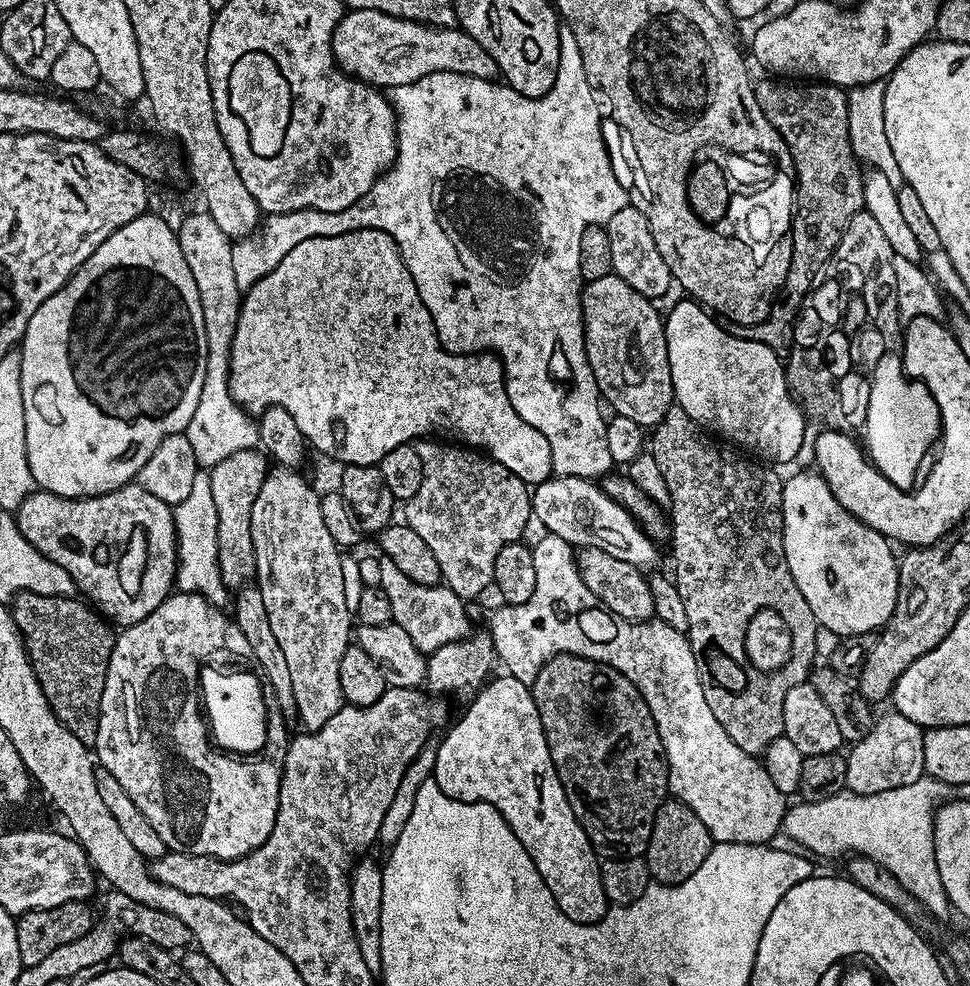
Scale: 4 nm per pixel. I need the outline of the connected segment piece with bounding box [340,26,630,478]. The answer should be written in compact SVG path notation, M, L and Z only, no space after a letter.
M567 26L560 29L559 75L548 91L547 98L523 96L512 88L499 88L498 85L496 80L483 80L466 72L431 72L418 78L418 82L391 89L390 103L396 113L396 161L384 175L376 179L374 186L370 186L366 194L362 194L362 198L358 198L358 202L354 202L354 206L346 206L348 216L340 216L340 234L367 228L390 234L390 238L394 238L394 242L406 257L410 278L414 278L414 286L418 286L418 294L426 310L430 310L430 318L436 327L440 345L448 352L457 354L489 351L499 356L504 364L506 394L514 410L518 410L522 422L546 434L552 451L553 469L564 469L570 476L603 478L613 471L614 465L610 458L610 449L606 446L606 412L602 407L602 397L596 385L594 370L590 370L584 345L584 315L580 309L580 243L582 234L591 224L606 222L614 218L618 210L629 207L630 192L619 185L611 168L611 159L600 130L602 114L596 105L598 96L590 83L586 82L582 50L578 50L578 42L574 42L574 34Z

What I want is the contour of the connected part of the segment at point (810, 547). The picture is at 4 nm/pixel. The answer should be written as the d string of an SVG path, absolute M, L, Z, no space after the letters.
M815 470L800 472L784 480L782 518L784 557L794 582L798 582L798 590L802 590L802 598L806 598L810 610L814 610L817 625L834 630L834 634L841 638L860 636L864 632L875 633L883 628L894 614L900 577L898 556L892 553L893 545L887 538L851 516L838 502L838 498L830 494L830 486L826 486L824 479Z

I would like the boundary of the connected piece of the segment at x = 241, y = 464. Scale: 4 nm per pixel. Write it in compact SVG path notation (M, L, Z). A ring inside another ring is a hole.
M252 448L238 450L208 472L210 494L214 494L214 506L218 506L218 570L222 574L222 582L230 590L249 587L256 579L256 551L254 538L250 534L250 510L254 506L254 498L258 498L258 490L262 490L262 482L268 477L269 467L269 457L263 451Z

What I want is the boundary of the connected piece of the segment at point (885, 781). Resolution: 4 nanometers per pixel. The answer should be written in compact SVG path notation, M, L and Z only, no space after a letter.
M889 710L884 717L873 723L868 737L851 745L846 759L846 788L856 796L875 798L882 790L894 790L898 786L910 786L925 775L924 732L895 710Z

